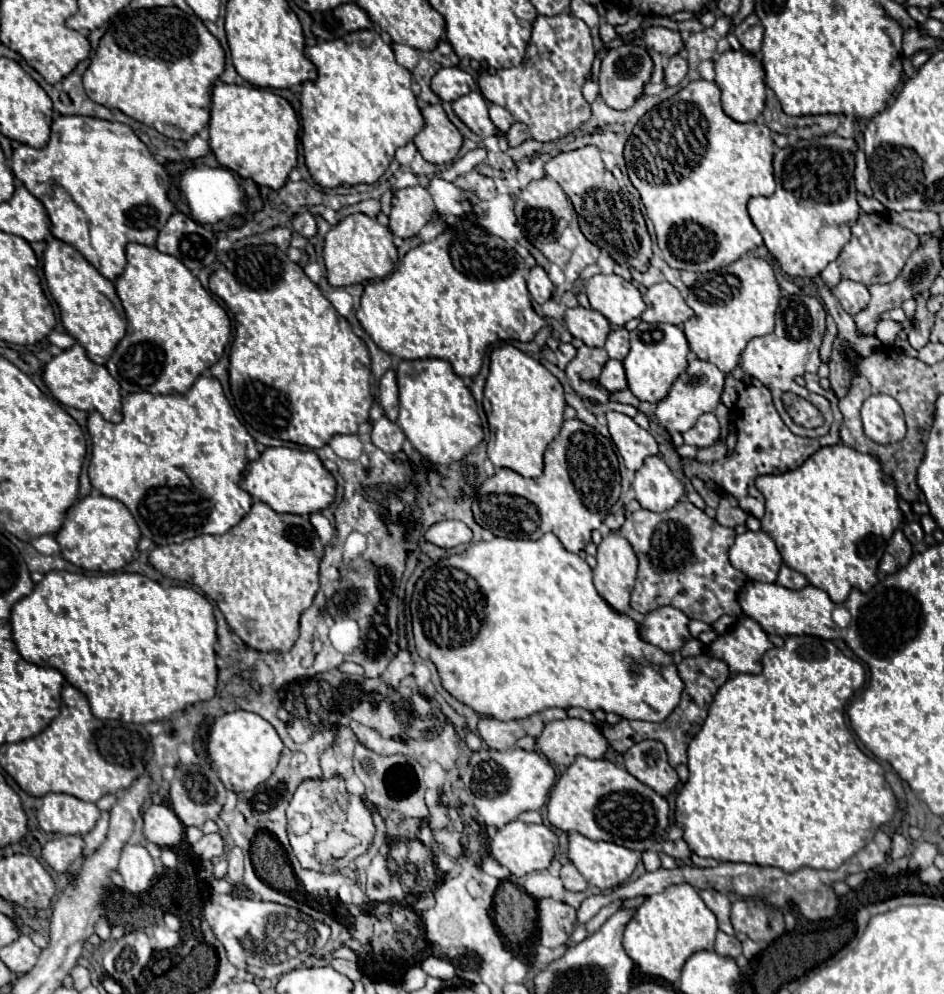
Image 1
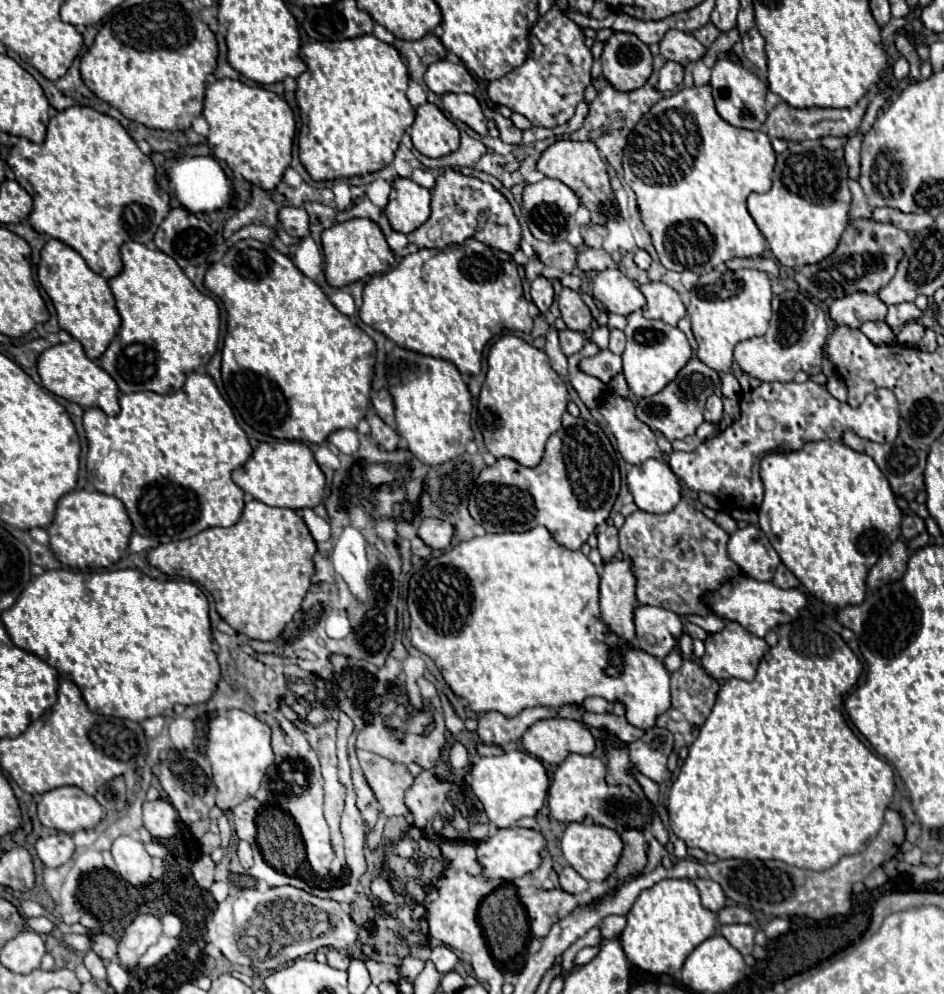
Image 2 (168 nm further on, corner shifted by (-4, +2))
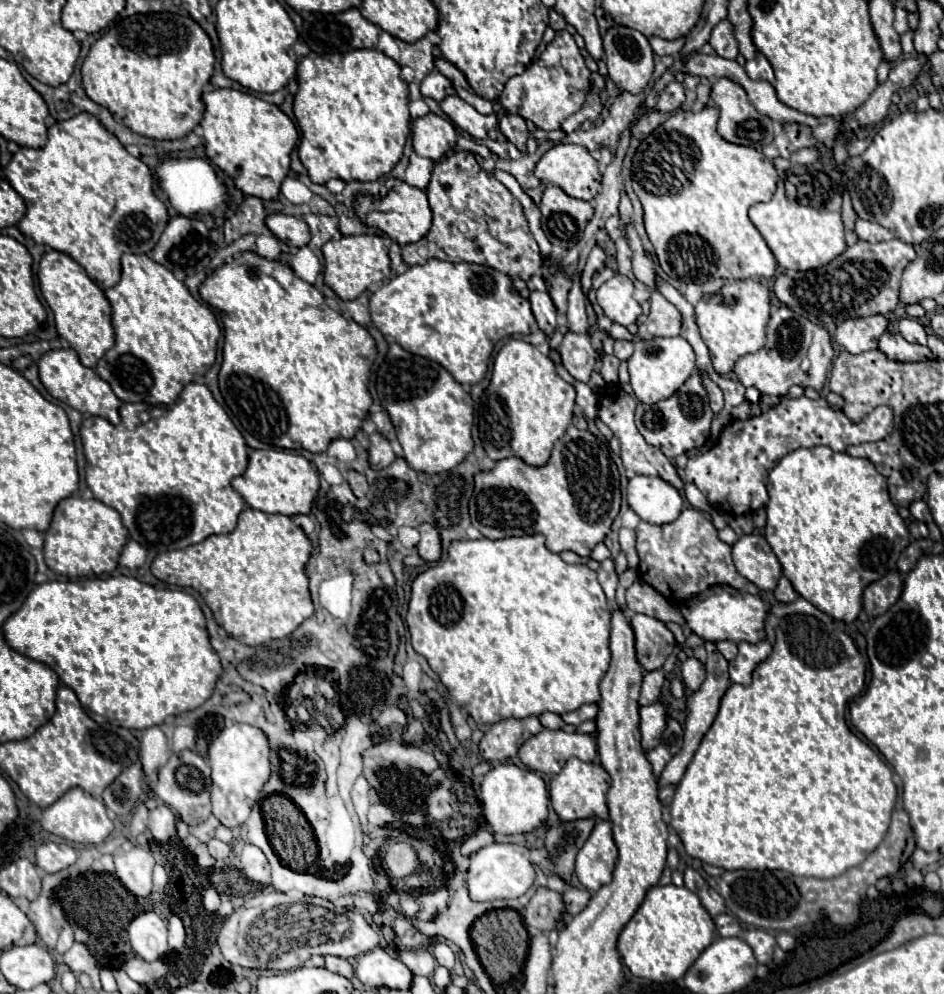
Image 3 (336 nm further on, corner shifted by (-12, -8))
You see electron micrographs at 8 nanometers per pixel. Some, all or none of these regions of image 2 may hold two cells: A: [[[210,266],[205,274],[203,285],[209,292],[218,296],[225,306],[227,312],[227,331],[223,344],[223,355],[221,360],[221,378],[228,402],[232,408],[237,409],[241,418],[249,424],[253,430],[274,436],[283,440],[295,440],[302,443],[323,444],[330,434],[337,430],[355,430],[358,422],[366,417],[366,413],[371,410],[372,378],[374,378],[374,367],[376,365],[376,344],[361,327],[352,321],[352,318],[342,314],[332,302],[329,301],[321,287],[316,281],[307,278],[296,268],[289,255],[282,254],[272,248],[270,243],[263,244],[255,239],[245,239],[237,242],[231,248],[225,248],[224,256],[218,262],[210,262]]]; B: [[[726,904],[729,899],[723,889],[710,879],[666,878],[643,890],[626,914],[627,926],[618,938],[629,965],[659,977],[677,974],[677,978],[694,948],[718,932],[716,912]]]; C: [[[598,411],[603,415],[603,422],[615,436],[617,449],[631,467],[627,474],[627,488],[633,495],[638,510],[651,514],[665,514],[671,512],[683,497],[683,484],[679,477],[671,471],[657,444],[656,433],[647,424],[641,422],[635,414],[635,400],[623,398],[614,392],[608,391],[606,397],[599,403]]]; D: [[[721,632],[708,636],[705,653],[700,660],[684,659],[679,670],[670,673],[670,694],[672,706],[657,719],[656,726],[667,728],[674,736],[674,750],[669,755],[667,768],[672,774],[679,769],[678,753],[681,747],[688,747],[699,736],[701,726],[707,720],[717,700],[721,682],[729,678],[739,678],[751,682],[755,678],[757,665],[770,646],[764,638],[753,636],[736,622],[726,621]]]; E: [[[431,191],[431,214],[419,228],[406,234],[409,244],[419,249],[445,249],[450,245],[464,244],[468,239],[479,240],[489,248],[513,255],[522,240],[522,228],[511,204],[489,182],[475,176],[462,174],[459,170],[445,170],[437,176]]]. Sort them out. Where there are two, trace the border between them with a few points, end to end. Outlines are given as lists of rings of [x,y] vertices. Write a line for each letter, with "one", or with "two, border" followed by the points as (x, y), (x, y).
A: one
B: two, border (693, 881), (692, 883), (699, 894), (700, 902), (715, 913)
C: two, border (664, 458), (650, 458), (631, 466)
D: two, border (699, 660), (699, 664), (720, 682)
E: one

